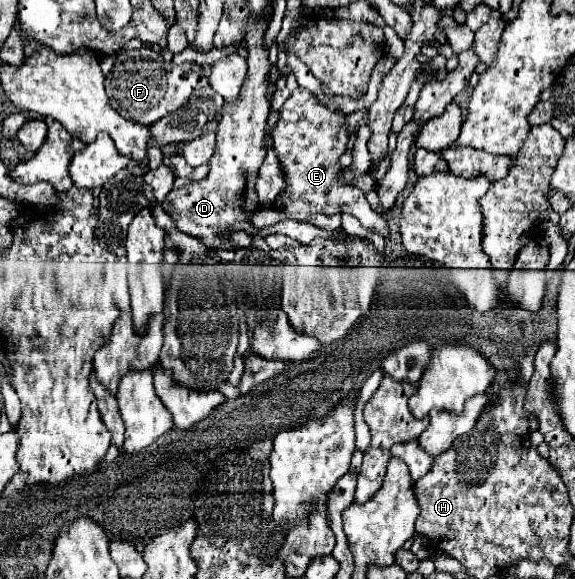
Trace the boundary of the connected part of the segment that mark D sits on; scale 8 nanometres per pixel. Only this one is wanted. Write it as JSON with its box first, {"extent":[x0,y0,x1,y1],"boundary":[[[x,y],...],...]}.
{"extent":[163,16,271,248],"boundary":[[[251,16],[247,22],[247,34],[245,34],[245,46],[247,46],[247,78],[241,86],[239,96],[235,102],[223,104],[223,116],[217,126],[217,148],[213,158],[209,160],[209,174],[205,180],[193,182],[183,188],[173,188],[167,198],[163,200],[163,210],[175,220],[177,228],[185,232],[187,236],[199,238],[205,242],[205,246],[217,246],[217,248],[231,248],[229,236],[219,236],[237,218],[237,198],[245,198],[241,194],[245,188],[255,186],[257,170],[265,160],[265,148],[263,148],[263,130],[269,116],[269,94],[267,94],[267,78],[271,70],[269,52],[265,46],[265,32],[267,22],[263,16]]]}

